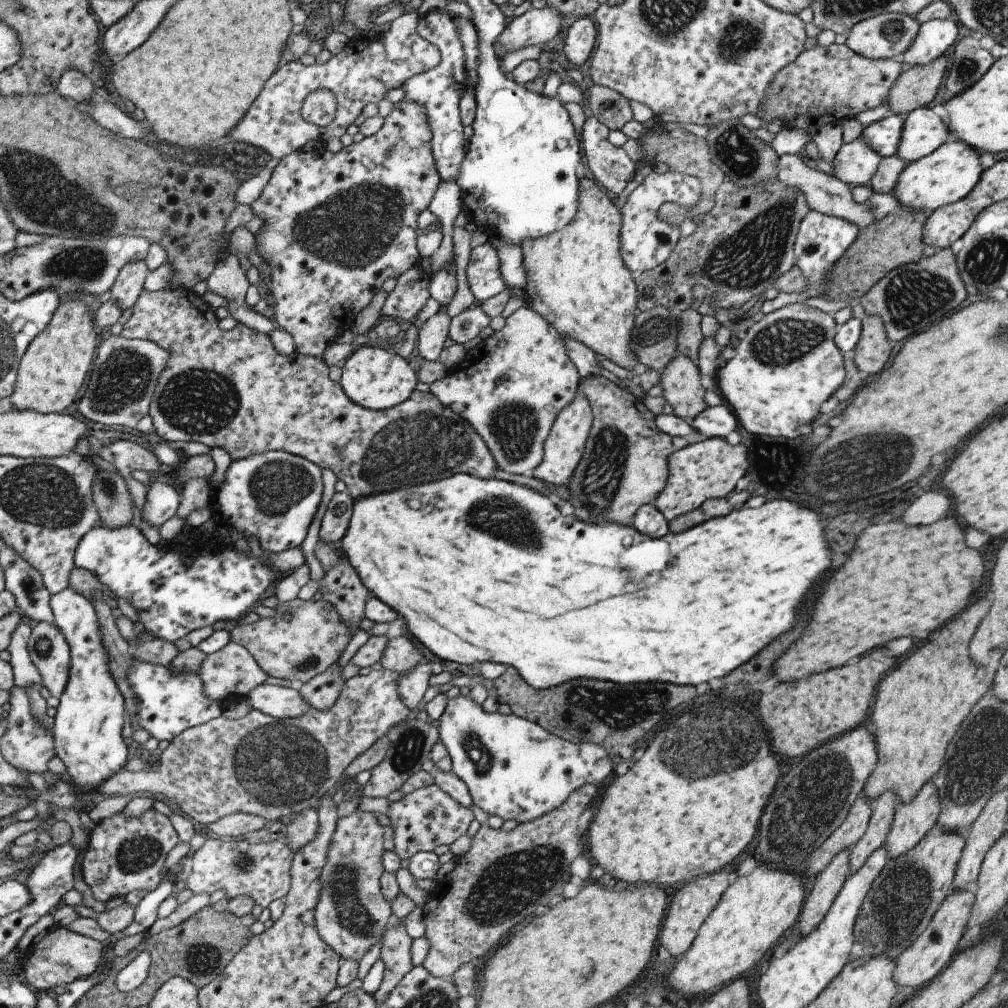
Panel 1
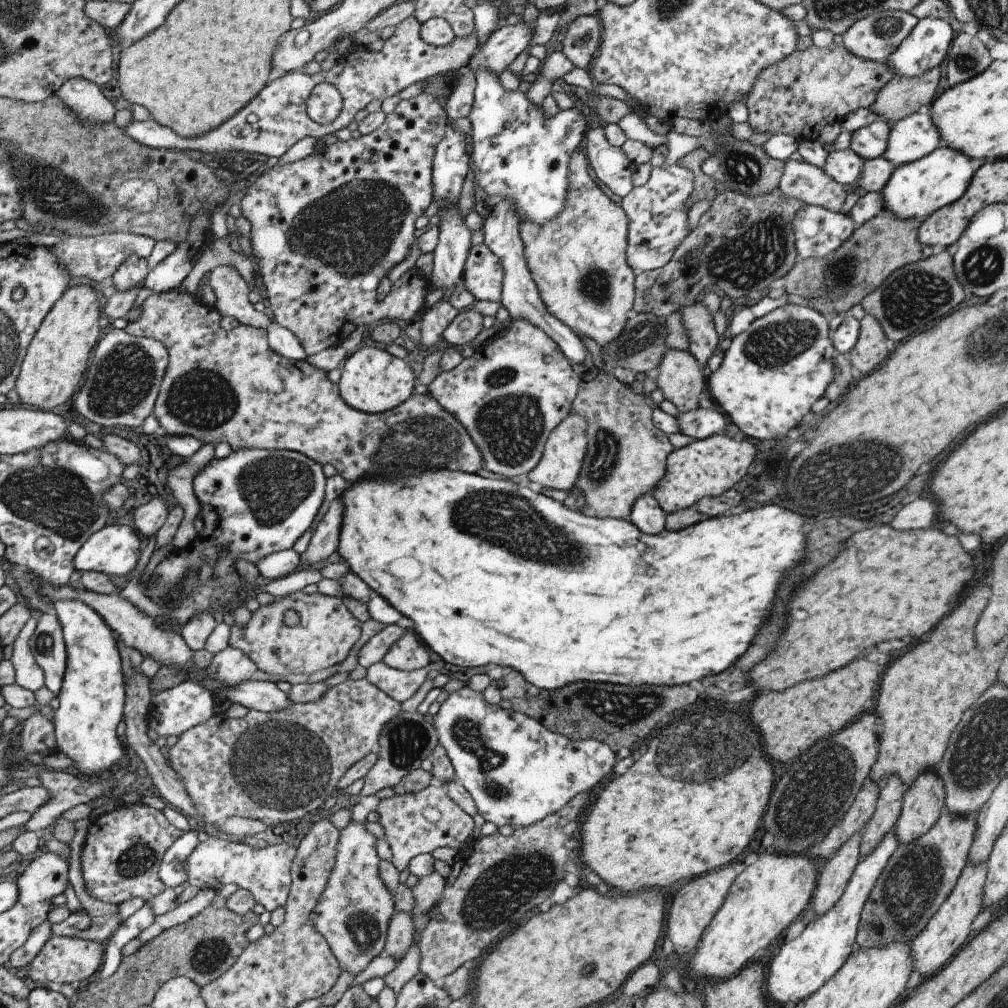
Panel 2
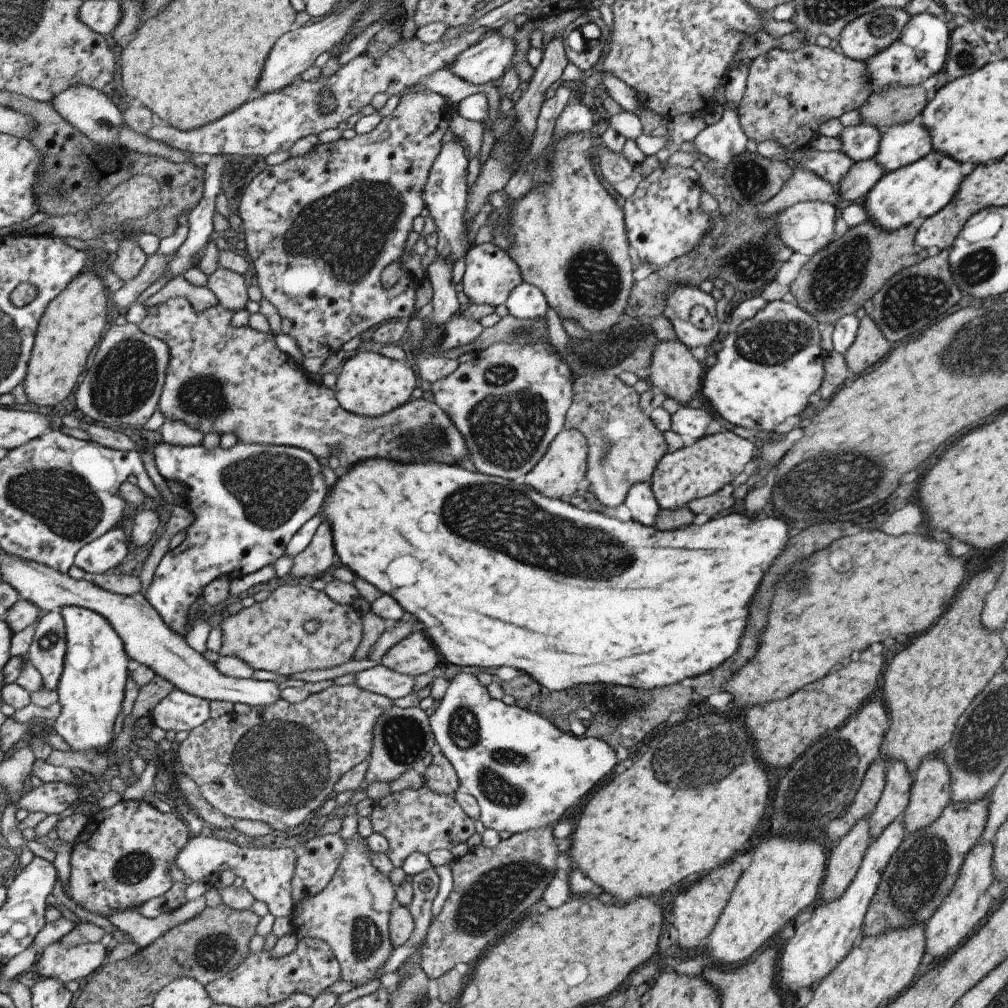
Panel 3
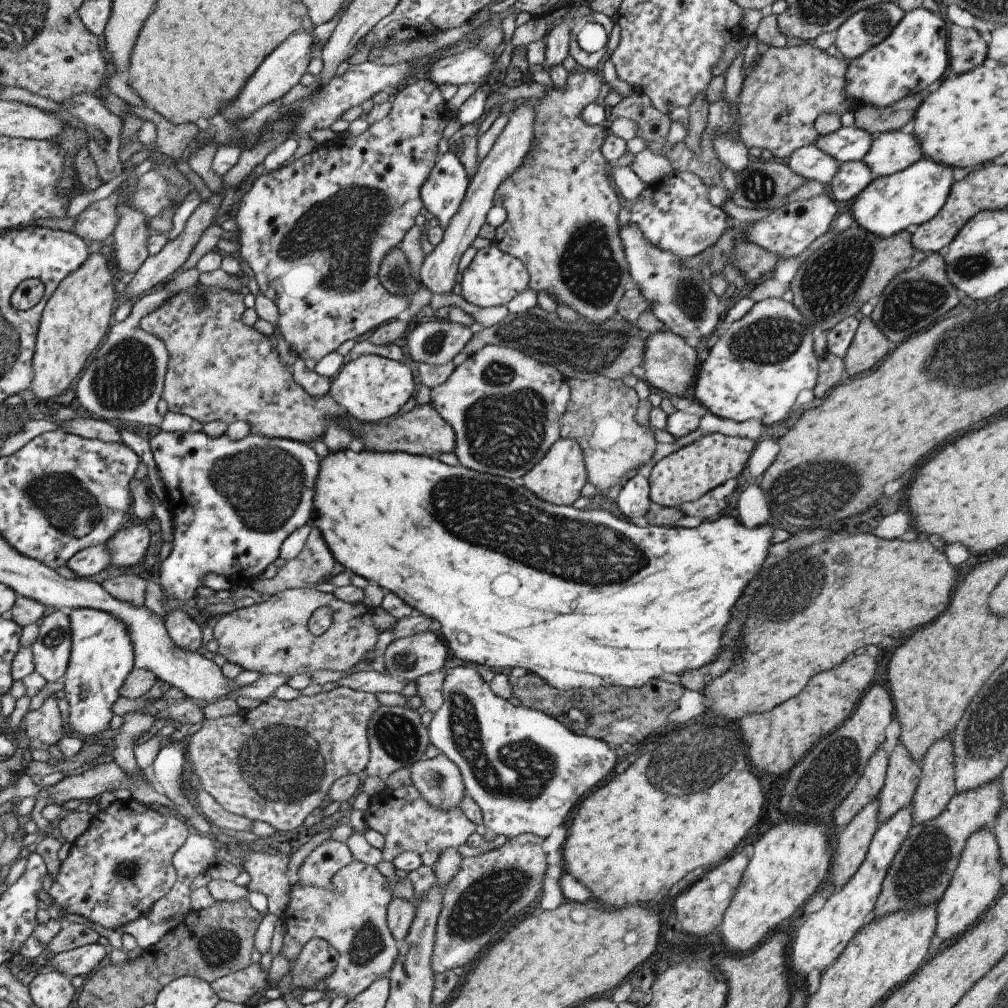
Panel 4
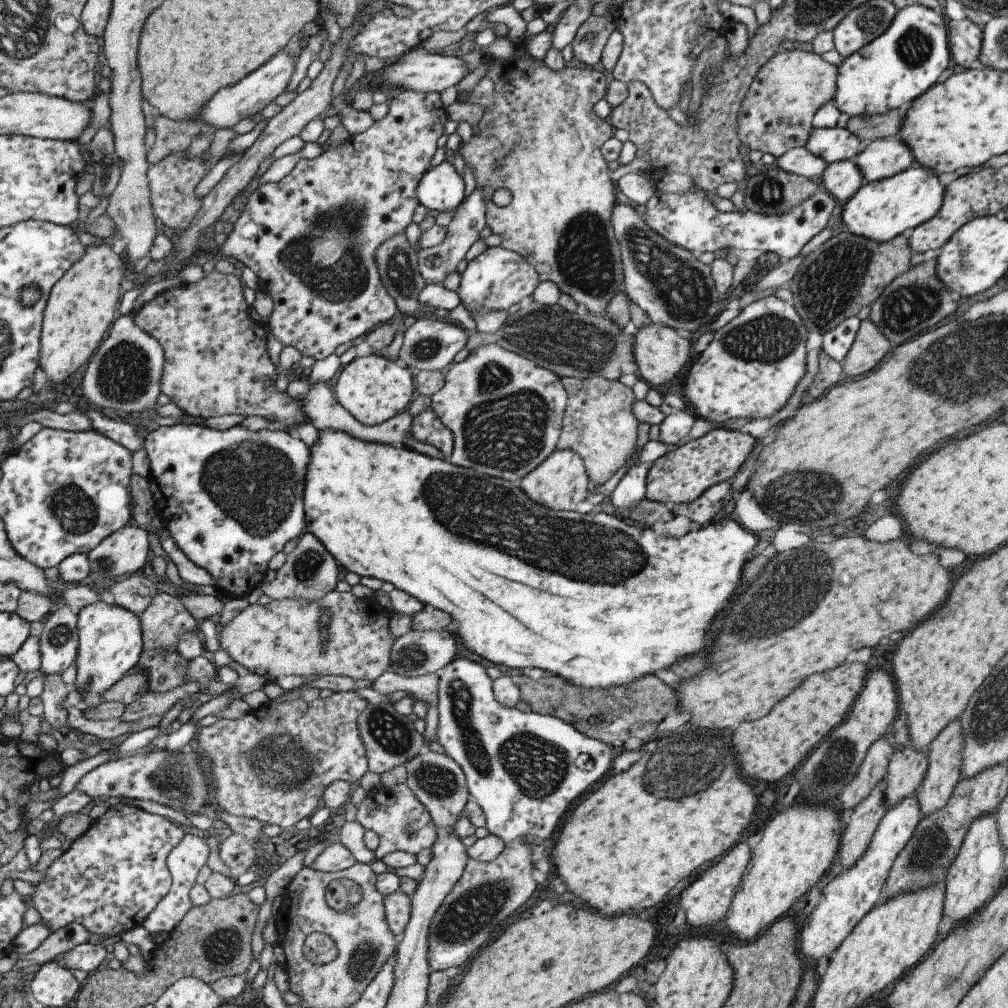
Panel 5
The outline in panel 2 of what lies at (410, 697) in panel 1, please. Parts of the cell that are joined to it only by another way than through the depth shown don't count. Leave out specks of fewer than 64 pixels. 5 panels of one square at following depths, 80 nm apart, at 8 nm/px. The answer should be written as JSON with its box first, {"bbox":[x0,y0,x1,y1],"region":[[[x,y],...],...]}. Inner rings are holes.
{"bbox":[364,661,429,703],"region":[[[380,661],[371,664],[365,670],[364,678],[396,702],[402,703],[409,699],[426,680],[429,668],[426,666],[411,671],[399,671],[385,666]]]}

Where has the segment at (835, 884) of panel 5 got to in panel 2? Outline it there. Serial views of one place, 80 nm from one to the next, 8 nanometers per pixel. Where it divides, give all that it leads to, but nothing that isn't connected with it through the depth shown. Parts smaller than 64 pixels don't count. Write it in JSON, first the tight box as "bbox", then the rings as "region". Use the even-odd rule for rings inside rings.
{"bbox":[764,830,898,1007],"region":[[[893,830],[887,831],[879,844],[855,865],[839,900],[827,912],[809,921],[799,936],[781,945],[769,962],[769,974],[764,983],[767,998],[782,1004],[783,1007],[787,1002],[805,1000],[839,970],[856,947],[860,912],[871,892],[871,887],[898,846],[896,834]]]}

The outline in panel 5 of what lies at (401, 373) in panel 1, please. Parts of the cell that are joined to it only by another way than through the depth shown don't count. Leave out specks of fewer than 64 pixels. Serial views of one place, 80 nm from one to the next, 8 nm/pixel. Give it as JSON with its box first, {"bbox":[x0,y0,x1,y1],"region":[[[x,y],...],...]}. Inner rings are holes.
{"bbox":[333,355,415,425],"region":[[[362,355],[341,368],[333,394],[353,418],[364,425],[378,425],[408,408],[415,396],[413,372],[380,355]]]}

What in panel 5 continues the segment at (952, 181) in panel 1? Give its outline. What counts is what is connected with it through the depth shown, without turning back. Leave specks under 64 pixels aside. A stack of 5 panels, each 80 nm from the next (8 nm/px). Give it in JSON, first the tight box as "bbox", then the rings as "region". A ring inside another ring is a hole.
{"bbox":[841,166,944,243],"region":[[[909,166],[904,171],[886,179],[873,181],[861,185],[855,194],[845,202],[841,210],[842,223],[852,235],[865,237],[866,239],[882,243],[900,235],[903,230],[916,227],[937,214],[942,203],[944,186],[937,181],[937,175],[925,167]]]}

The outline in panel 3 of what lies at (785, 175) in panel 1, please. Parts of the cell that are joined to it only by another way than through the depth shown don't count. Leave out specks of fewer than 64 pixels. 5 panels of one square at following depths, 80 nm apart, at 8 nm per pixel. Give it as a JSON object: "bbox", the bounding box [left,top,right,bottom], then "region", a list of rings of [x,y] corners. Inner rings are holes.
{"bbox":[756,168,837,219],"region":[[[793,168],[791,178],[783,183],[779,192],[757,207],[756,216],[759,219],[766,219],[781,209],[805,201],[827,201],[834,204],[837,196],[836,186],[825,182],[811,171]]]}

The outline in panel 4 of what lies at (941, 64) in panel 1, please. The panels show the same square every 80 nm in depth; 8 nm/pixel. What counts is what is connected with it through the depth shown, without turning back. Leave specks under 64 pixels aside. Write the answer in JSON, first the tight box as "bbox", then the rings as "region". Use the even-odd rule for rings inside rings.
{"bbox":[853,93,924,137],"region":[[[924,93],[910,95],[882,109],[863,105],[853,110],[853,127],[867,131],[873,137],[904,129],[909,126],[912,114],[923,96]]]}

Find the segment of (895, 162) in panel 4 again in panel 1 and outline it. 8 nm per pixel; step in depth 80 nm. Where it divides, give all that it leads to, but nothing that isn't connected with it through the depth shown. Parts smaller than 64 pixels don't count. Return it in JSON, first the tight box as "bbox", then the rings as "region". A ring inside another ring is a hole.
{"bbox":[894,108,951,163],"region":[[[929,108],[914,109],[903,120],[894,156],[907,163],[917,161],[934,152],[941,144],[950,141],[951,136],[945,122]]]}

